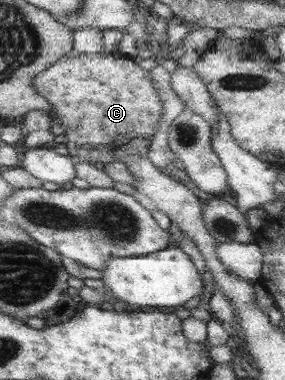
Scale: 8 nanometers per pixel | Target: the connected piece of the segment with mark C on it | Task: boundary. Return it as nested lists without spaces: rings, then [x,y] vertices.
[[[72,49],[50,68],[37,74],[33,86],[50,105],[54,106],[54,116],[65,131],[63,135],[67,139],[65,145],[69,155],[77,162],[95,162],[103,166],[115,162],[118,160],[114,157],[116,148],[133,137],[149,139],[152,144],[164,116],[163,96],[159,93],[151,71],[140,66],[134,58],[119,53],[104,52],[91,57]]]

